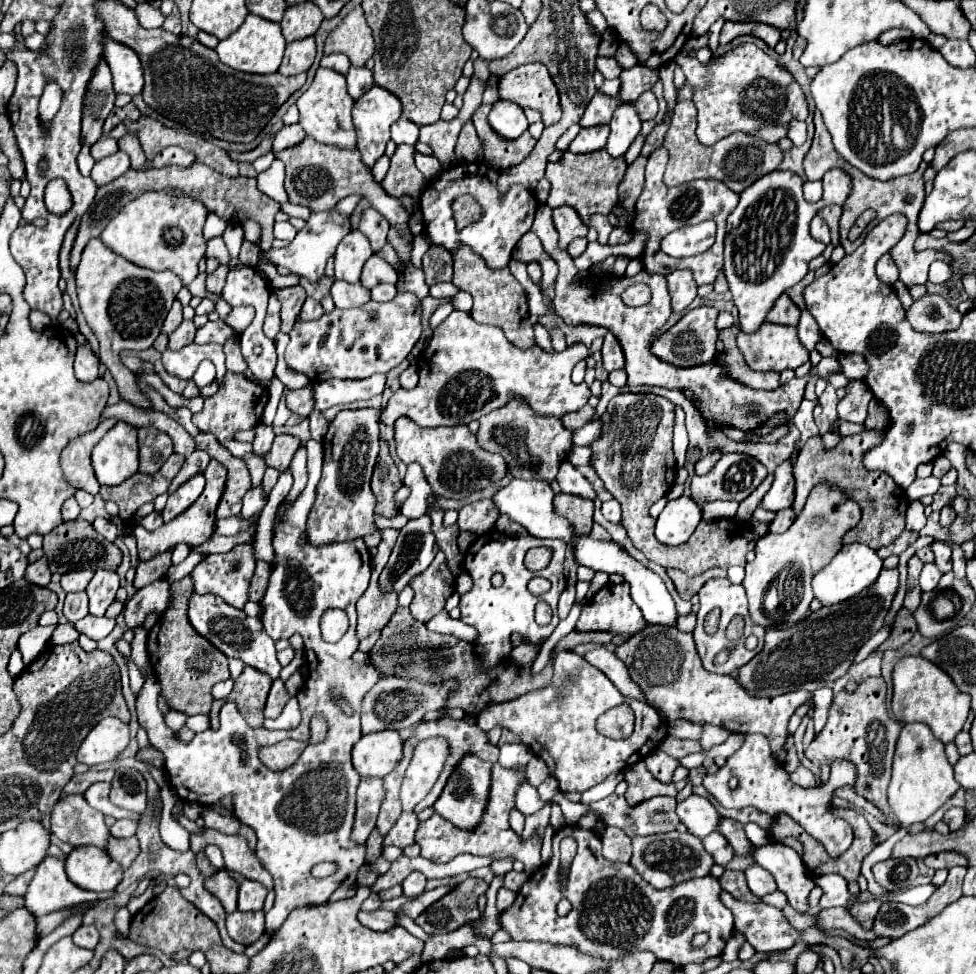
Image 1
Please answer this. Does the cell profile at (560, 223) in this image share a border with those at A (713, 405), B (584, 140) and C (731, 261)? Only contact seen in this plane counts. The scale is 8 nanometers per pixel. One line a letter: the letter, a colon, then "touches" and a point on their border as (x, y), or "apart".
A: touches (556, 232)
B: apart
C: apart

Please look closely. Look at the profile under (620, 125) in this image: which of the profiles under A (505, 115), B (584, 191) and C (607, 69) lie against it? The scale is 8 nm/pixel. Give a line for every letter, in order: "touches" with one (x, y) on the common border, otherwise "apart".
A: apart
B: touches (613, 155)
C: apart

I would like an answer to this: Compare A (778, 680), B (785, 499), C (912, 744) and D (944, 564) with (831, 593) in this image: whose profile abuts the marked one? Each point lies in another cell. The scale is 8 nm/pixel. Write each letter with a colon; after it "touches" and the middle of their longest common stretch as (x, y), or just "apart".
A: touches (857, 593)
B: apart
C: apart
D: apart

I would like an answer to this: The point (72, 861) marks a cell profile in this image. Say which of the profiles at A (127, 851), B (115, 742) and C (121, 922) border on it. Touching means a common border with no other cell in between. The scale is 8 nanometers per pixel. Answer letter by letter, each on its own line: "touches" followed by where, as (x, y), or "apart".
A: touches (116, 861)
B: apart
C: apart

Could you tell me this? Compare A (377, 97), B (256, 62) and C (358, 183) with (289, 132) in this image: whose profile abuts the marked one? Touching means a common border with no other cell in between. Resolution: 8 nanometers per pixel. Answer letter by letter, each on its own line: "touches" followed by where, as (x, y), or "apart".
A: apart
B: apart
C: touches (292, 146)

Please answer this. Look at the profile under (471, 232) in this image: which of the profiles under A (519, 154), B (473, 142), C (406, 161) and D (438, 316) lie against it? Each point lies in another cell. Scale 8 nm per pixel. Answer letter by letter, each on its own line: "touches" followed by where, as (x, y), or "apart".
A: touches (490, 164)
B: touches (470, 162)
C: touches (425, 189)
D: apart

